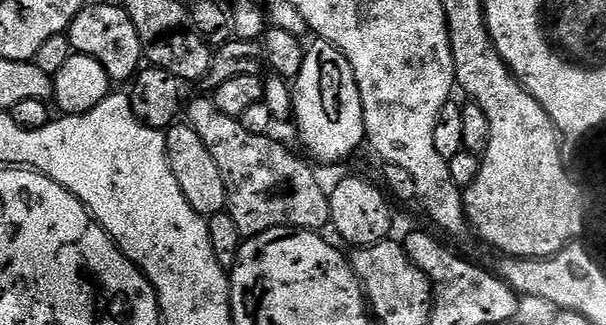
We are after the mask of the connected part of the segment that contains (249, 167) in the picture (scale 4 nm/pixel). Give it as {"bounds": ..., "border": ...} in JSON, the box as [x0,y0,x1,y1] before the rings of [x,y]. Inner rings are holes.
{"bounds":[186,97,332,239],"border":[[[211,97],[196,98],[186,106],[186,122],[202,136],[226,188],[226,213],[238,224],[245,239],[274,228],[323,231],[332,213],[328,203],[329,191],[320,187],[316,174],[296,154],[291,154],[268,134],[246,132],[239,118],[231,118],[216,110]]]}

